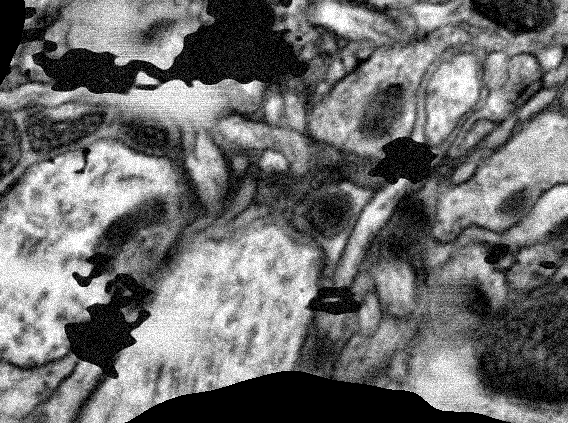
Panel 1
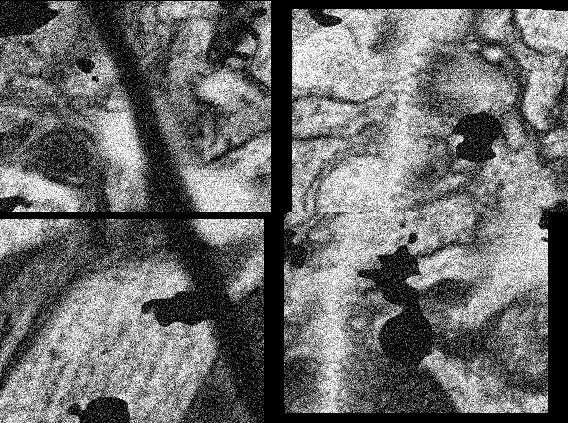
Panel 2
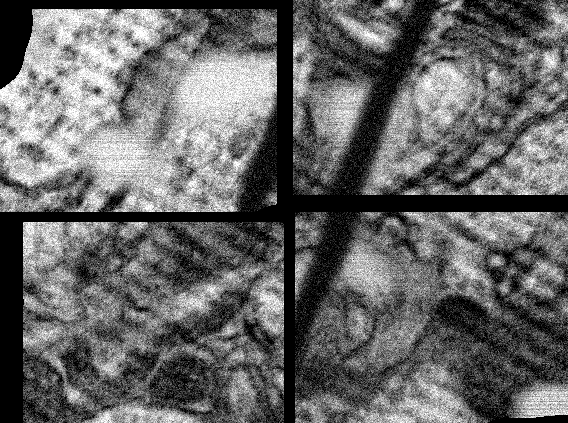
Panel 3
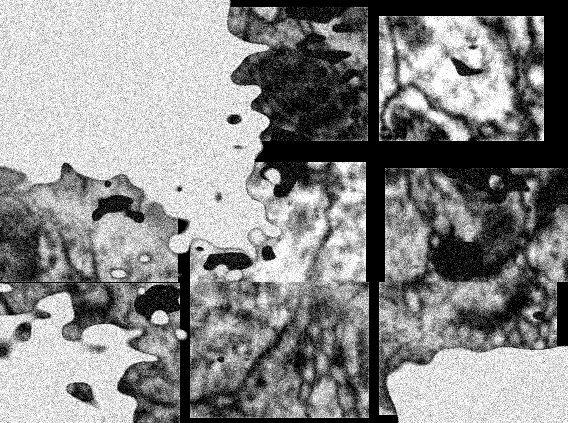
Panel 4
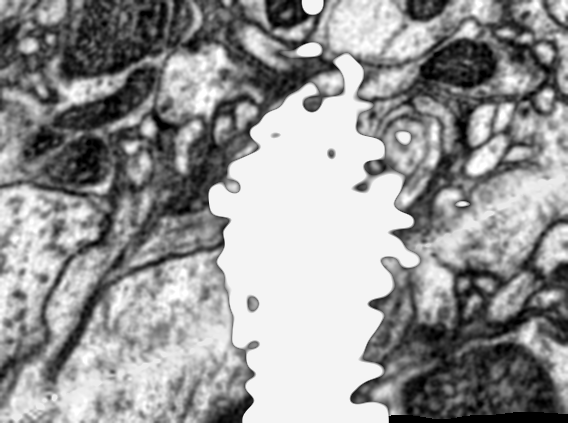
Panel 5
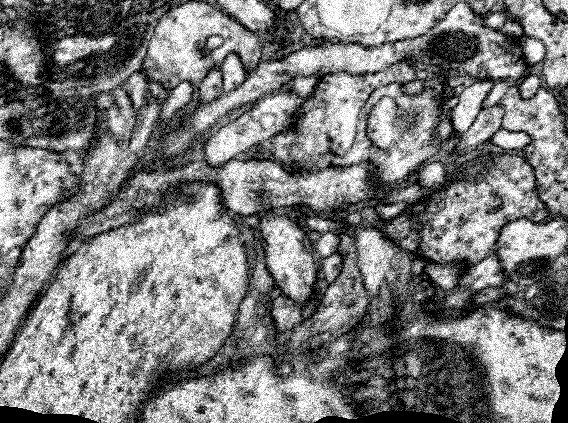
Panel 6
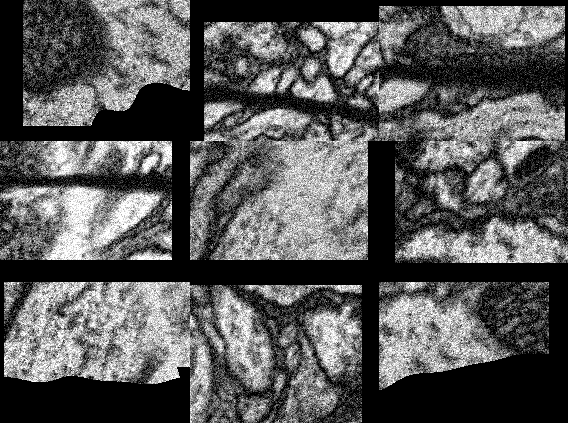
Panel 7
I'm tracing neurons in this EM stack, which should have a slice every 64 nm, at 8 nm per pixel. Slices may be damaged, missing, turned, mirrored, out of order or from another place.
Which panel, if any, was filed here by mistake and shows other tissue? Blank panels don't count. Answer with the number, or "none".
4

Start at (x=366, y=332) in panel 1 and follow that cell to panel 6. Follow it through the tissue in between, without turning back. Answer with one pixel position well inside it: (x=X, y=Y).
(x=286, y=314)

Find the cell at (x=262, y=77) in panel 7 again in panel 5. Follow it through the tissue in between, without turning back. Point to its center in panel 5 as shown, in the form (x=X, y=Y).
(x=479, y=129)

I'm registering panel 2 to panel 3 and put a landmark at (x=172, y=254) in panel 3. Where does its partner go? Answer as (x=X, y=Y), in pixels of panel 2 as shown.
(x=74, y=22)

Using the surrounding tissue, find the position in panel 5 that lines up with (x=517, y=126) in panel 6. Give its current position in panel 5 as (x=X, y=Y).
(x=535, y=139)

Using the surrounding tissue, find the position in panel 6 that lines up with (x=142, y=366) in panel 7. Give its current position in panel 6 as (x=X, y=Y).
(x=147, y=382)

